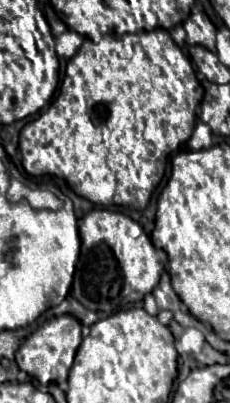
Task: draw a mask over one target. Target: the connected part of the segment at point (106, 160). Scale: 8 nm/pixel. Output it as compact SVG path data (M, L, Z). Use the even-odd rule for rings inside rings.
M163 28L107 36L101 42L87 38L69 60L59 90L61 94L21 130L19 150L25 172L31 176L53 174L63 178L73 186L75 194L93 204L145 210L153 190L163 178L169 156L191 138L197 124L197 106L203 98L203 86L197 80L191 60Z

